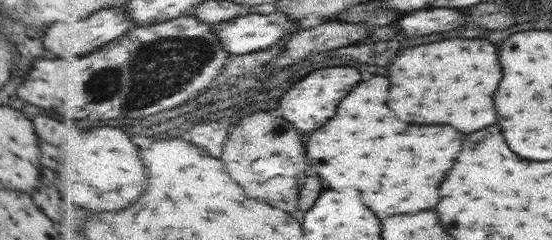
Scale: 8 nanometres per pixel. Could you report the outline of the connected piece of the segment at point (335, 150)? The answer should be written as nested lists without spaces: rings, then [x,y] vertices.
[[[377,76],[369,82],[363,82],[357,92],[353,92],[339,110],[339,116],[309,140],[309,160],[325,178],[325,182],[335,190],[355,186],[367,196],[367,204],[379,212],[379,218],[391,218],[395,214],[415,214],[423,210],[435,210],[441,204],[441,184],[447,180],[449,172],[457,164],[467,134],[451,124],[427,126],[427,124],[409,124],[403,122],[389,106],[391,98],[391,80],[387,76]]]

